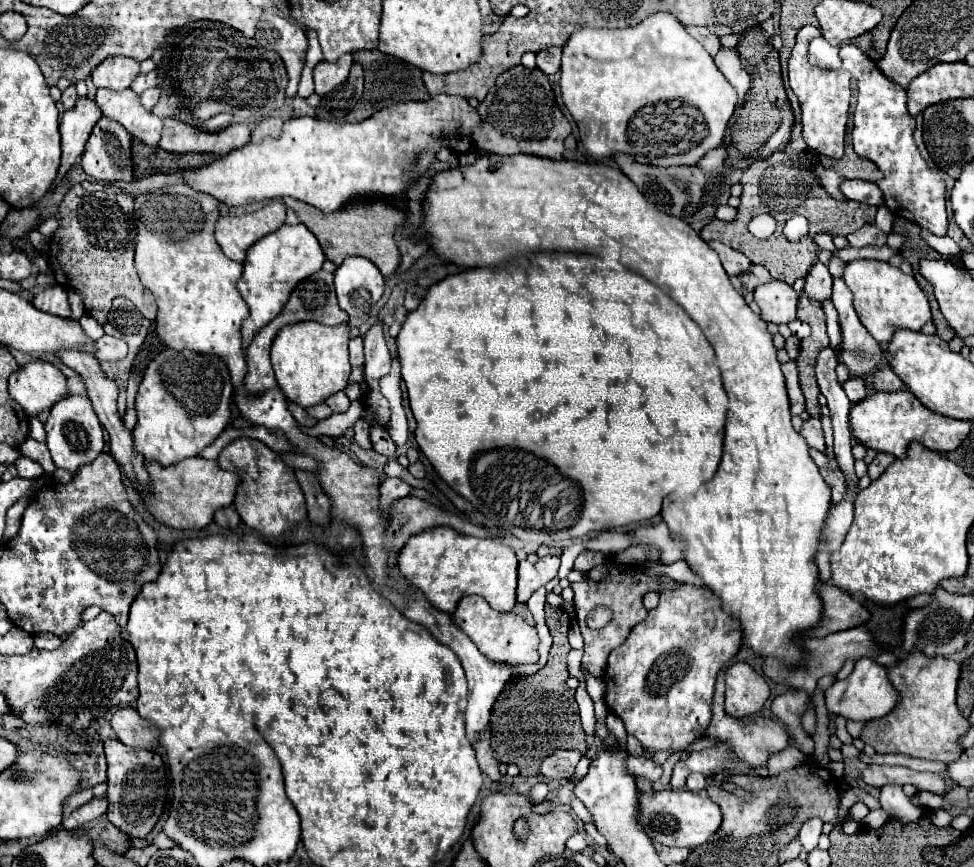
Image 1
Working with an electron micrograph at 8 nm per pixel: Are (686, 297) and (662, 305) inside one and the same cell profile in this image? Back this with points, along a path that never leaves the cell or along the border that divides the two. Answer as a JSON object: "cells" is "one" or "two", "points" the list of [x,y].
{"cells":"two","points":[[638,274],[664,290],[672,300],[675,300],[688,313],[688,316],[698,324],[700,330],[704,333]]}

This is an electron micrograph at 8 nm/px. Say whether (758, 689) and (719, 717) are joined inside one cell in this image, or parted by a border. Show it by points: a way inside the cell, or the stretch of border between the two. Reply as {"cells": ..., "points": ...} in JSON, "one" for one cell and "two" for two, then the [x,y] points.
{"cells":"two","points":[[747,663],[738,662],[726,670],[725,711],[737,719],[753,718],[759,714]]}

